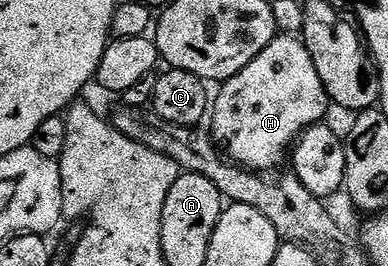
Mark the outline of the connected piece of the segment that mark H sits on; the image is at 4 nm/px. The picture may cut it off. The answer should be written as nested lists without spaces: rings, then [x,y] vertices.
[[[275,35],[272,43],[236,74],[229,77],[221,86],[222,89],[212,101],[212,120],[208,128],[215,145],[229,157],[235,165],[255,171],[274,171],[287,164],[292,153],[292,146],[302,132],[308,127],[319,124],[326,113],[328,98],[325,85],[316,71],[312,55],[308,53],[303,38],[298,35]]]

